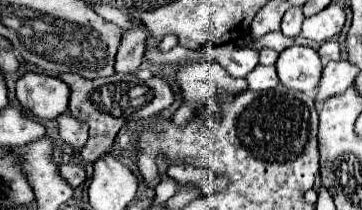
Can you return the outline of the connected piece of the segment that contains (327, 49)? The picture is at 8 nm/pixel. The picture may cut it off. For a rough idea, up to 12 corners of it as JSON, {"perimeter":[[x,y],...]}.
{"perimeter":[[339,42],[321,44],[323,62],[339,60]]}

